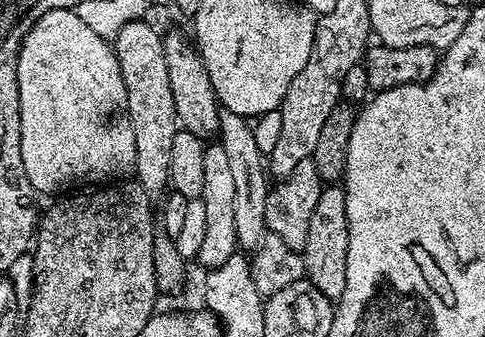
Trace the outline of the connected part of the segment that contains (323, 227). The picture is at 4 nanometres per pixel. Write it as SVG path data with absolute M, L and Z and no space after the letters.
M323 185L320 200L316 200L316 208L308 223L308 240L304 240L300 253L306 265L305 280L317 293L331 300L344 296L344 272L348 268L348 214L346 191L341 185Z

